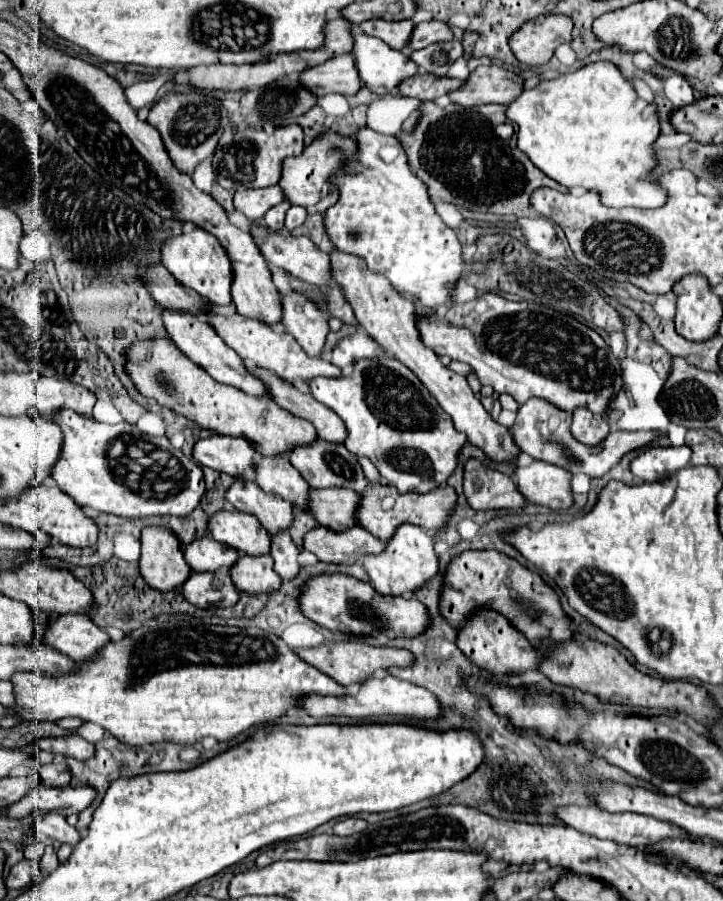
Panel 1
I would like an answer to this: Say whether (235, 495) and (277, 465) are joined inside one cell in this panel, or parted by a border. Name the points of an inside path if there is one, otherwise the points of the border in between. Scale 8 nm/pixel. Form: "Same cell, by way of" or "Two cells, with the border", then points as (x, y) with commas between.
Two cells, with the border (252, 477), (263, 491), (266, 491), (268, 494), (277, 494), (294, 507)

